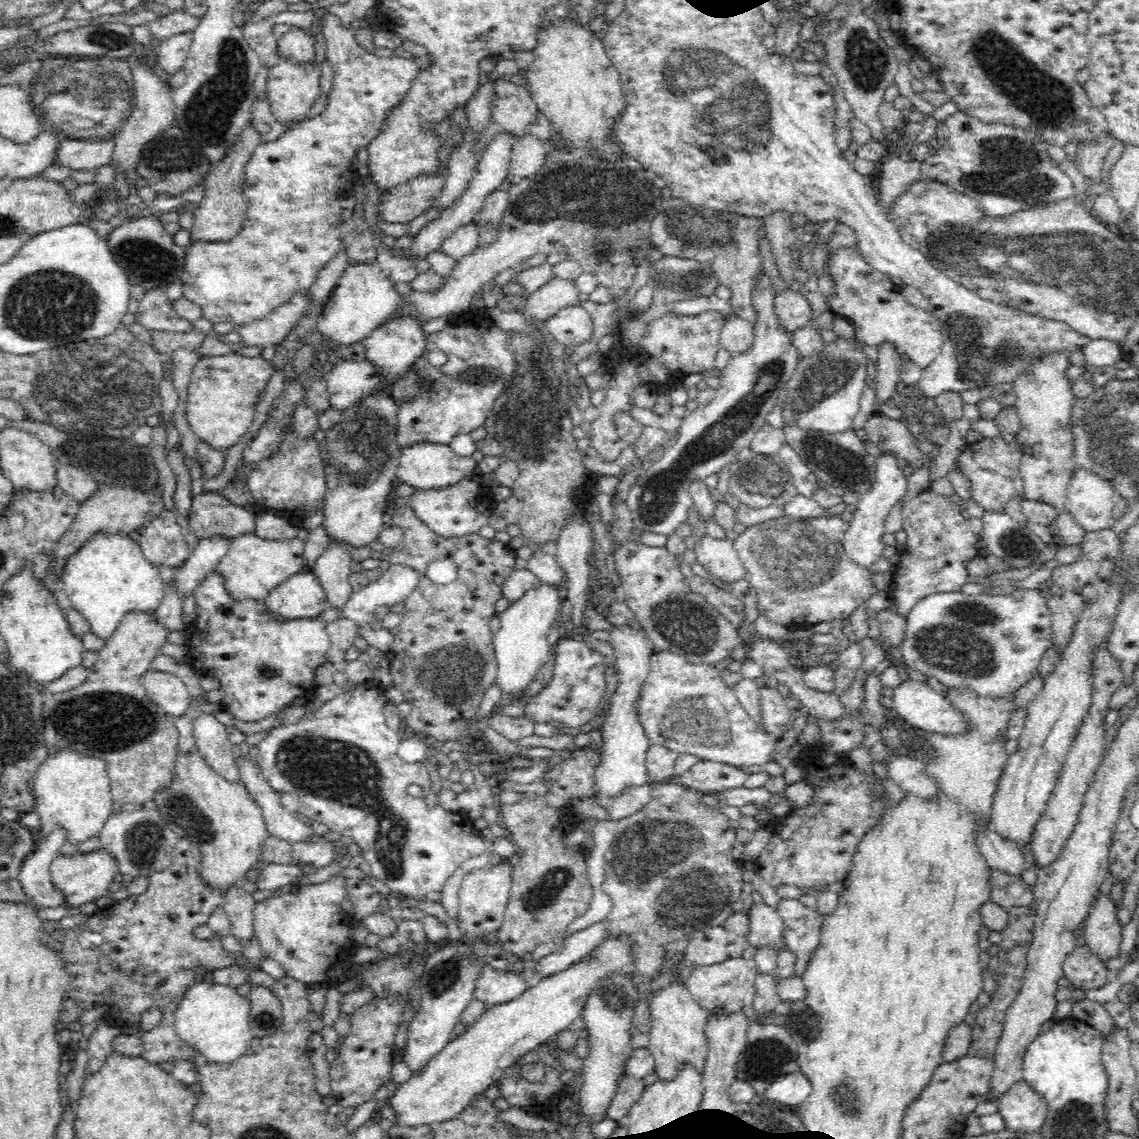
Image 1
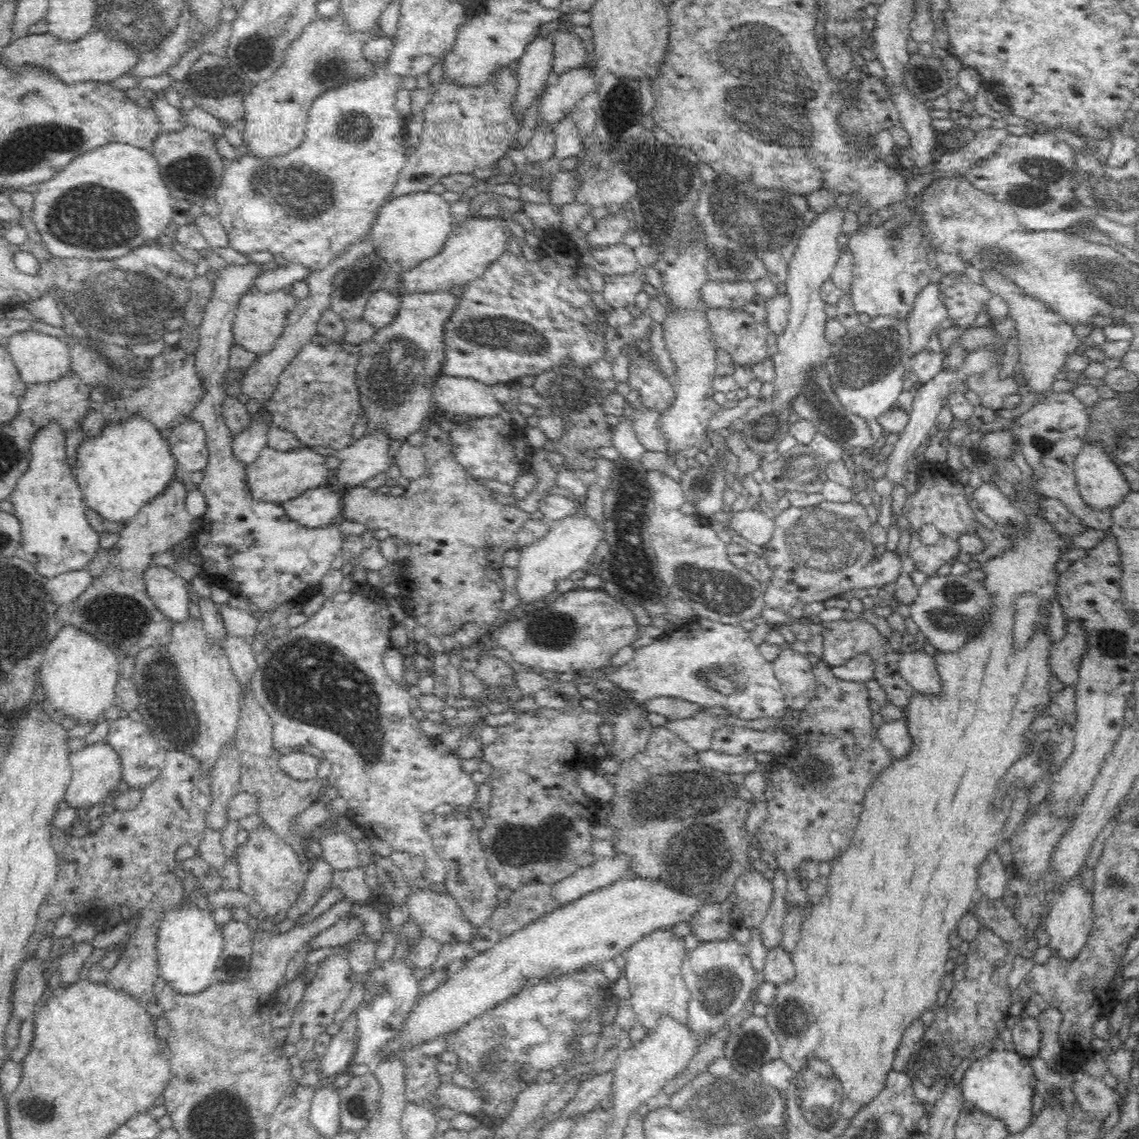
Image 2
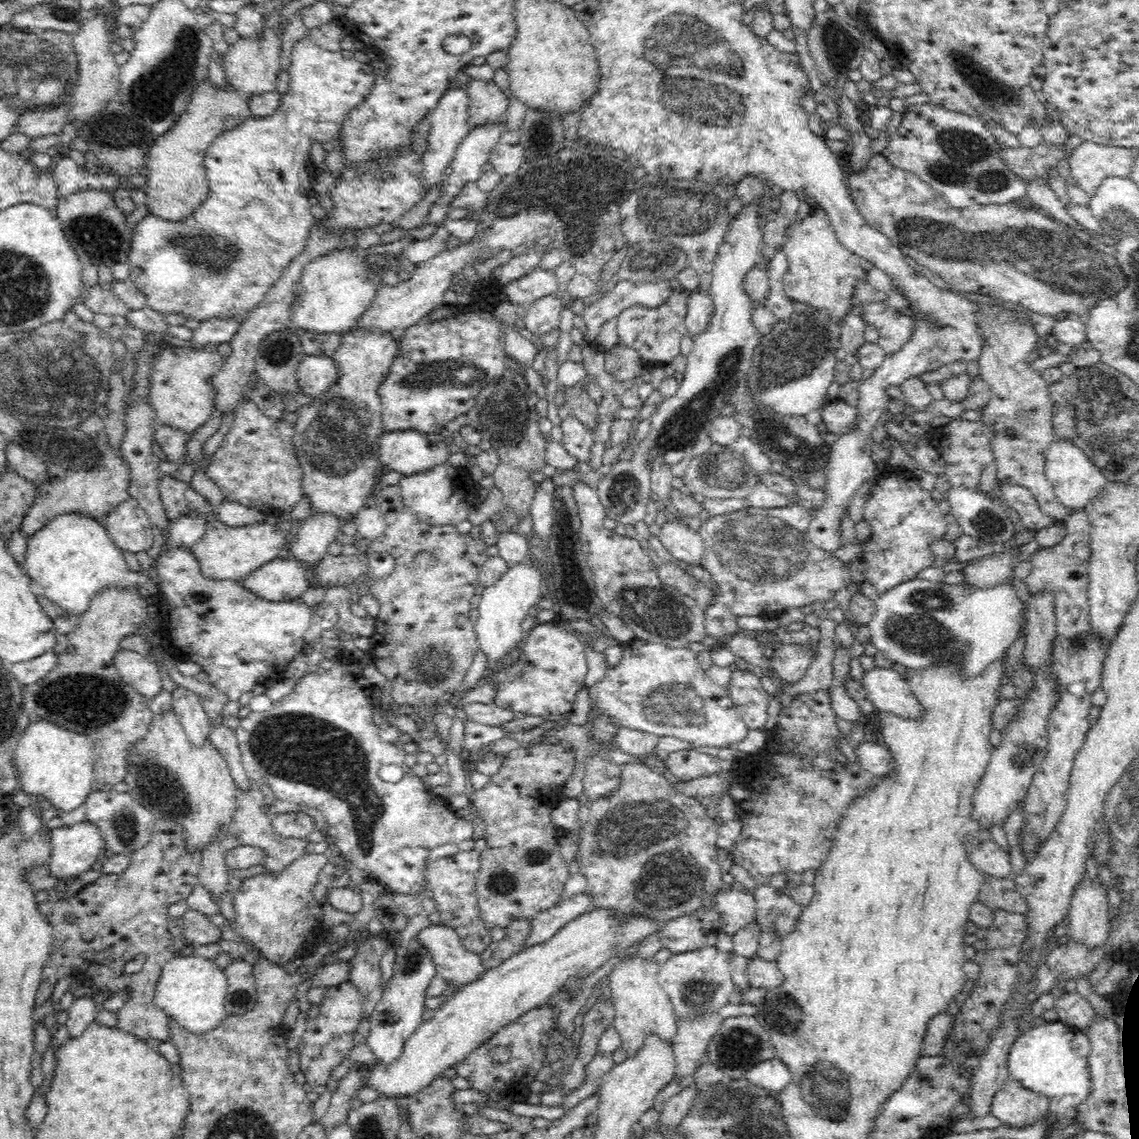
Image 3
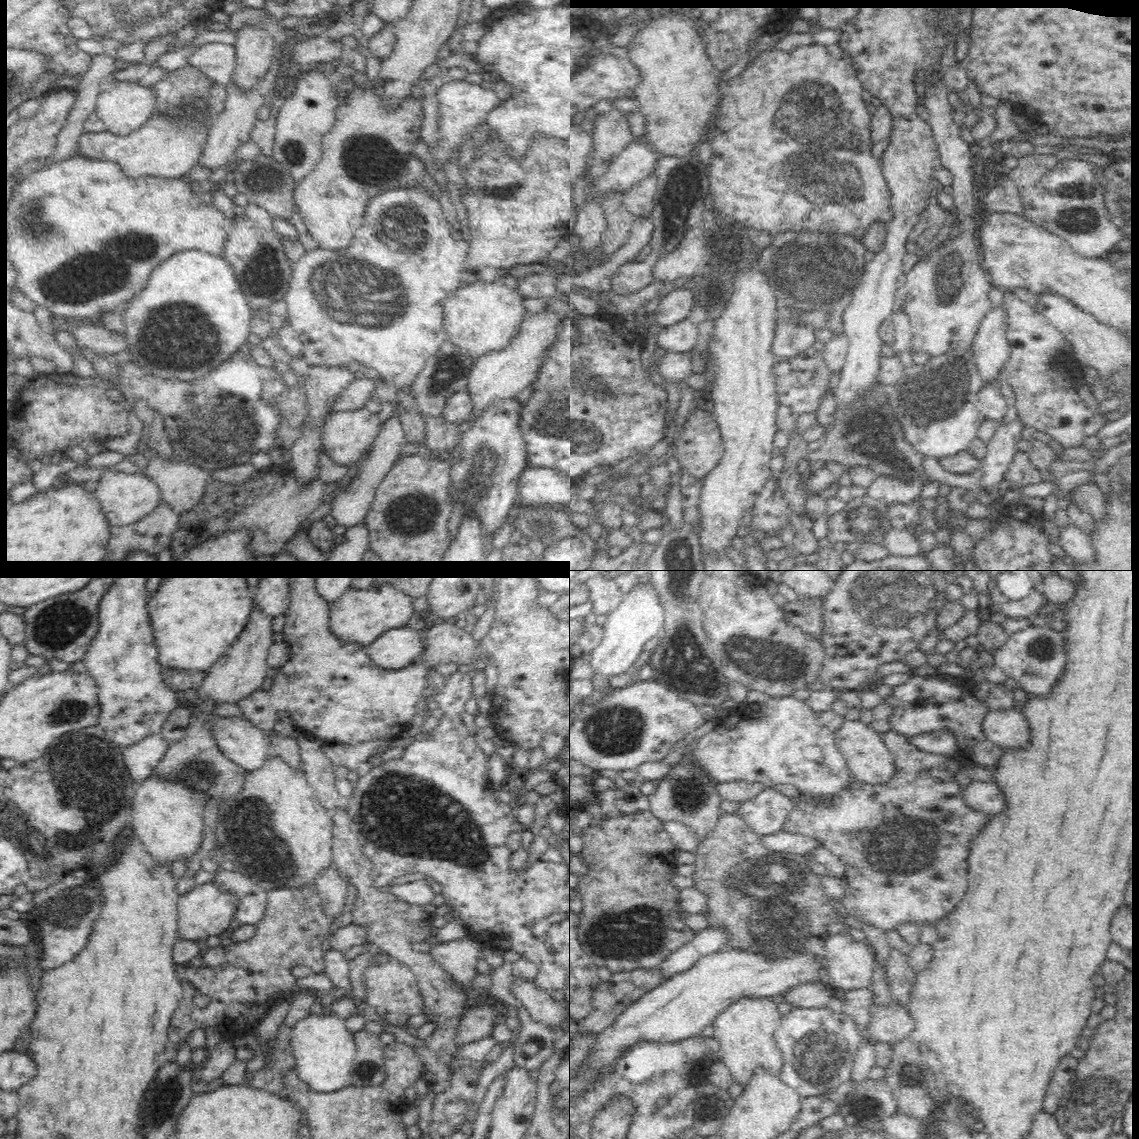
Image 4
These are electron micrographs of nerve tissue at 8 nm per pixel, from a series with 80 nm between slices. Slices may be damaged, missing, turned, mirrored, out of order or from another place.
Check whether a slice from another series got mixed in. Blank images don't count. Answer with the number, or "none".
none

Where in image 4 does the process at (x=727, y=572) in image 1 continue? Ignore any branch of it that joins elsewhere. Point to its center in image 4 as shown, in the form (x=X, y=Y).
(x=805, y=576)

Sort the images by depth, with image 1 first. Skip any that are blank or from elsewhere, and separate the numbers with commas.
1, 3, 2, 4

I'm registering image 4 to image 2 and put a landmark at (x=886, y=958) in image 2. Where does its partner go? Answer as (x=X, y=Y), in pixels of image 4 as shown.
(x=1022, y=1011)

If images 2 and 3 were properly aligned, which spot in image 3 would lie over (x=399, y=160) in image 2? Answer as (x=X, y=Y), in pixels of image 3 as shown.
(x=310, y=215)

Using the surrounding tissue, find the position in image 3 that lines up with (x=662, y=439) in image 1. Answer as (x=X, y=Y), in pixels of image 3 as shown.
(x=626, y=434)

